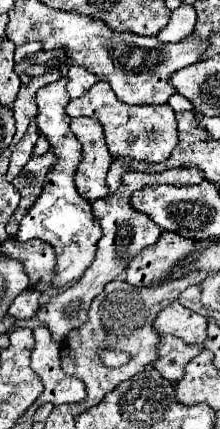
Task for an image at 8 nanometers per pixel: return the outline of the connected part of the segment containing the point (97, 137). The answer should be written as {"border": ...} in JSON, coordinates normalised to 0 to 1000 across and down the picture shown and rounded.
{"border":[[[327,275],[318,303],[373,336],[373,373],[345,396],[355,452],[427,471],[491,457],[482,401],[509,378],[473,331],[473,303],[436,275]]]}

